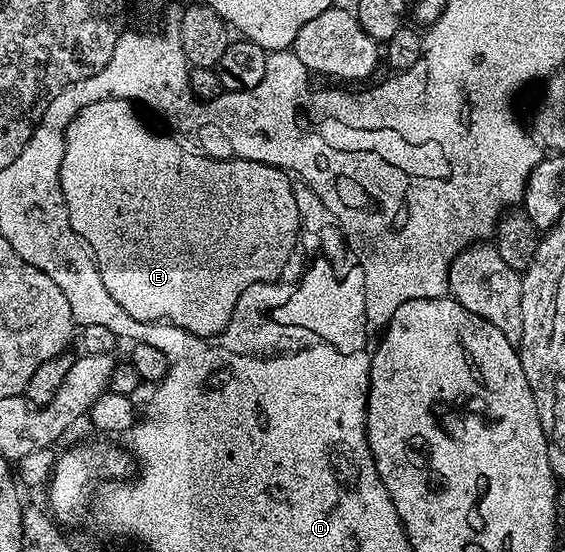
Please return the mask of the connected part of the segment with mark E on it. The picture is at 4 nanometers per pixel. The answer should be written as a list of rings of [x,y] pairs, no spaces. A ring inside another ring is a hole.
[[[106,99],[96,101],[93,105],[85,105],[85,109],[81,109],[77,117],[73,117],[65,133],[65,157],[61,157],[59,174],[61,193],[69,209],[69,221],[76,233],[91,247],[95,264],[99,266],[101,281],[105,289],[109,289],[109,297],[113,297],[113,301],[117,301],[117,305],[121,305],[121,309],[125,309],[129,317],[137,317],[137,321],[142,323],[172,323],[194,335],[217,333],[229,321],[233,305],[237,305],[236,296],[240,289],[249,289],[249,285],[254,283],[270,281],[282,269],[283,261],[296,254],[295,242],[299,239],[301,221],[295,216],[295,199],[291,199],[291,187],[287,187],[287,179],[280,175],[279,167],[252,159],[212,159],[211,156],[194,150],[186,151],[178,143],[178,138],[150,131],[135,111],[138,111],[136,104],[130,99]]]

